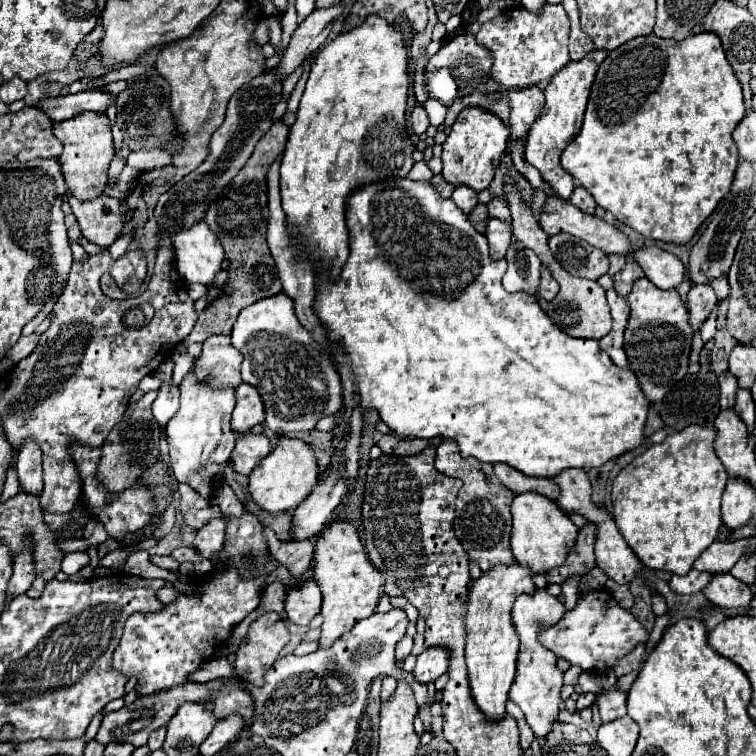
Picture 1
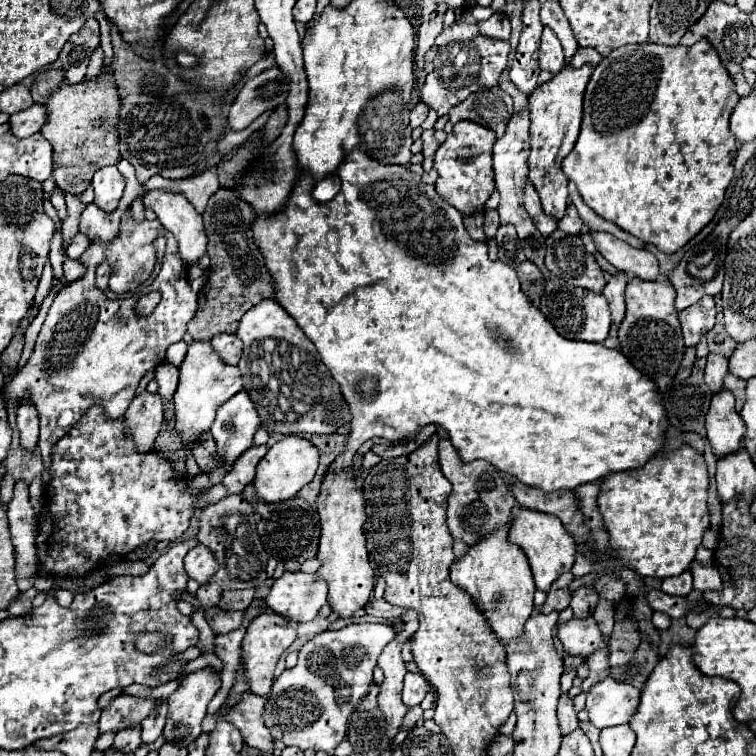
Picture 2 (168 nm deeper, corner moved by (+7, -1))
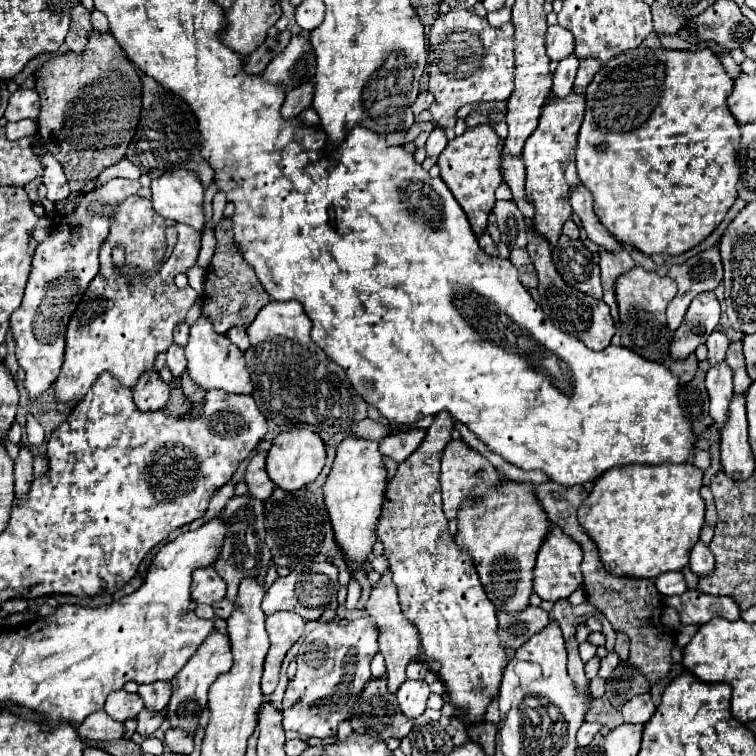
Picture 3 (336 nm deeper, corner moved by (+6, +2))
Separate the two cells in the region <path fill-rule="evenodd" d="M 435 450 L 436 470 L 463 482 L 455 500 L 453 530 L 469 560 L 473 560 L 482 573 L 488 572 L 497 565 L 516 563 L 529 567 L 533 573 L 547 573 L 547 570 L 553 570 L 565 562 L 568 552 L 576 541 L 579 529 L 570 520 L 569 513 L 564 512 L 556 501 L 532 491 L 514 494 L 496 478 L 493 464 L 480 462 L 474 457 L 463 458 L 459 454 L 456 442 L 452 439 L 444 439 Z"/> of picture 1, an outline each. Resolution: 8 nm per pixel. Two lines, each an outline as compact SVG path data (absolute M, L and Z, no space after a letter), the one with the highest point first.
M444 439L435 449L435 468L446 476L463 482L455 500L453 530L469 560L473 560L482 570L488 572L497 565L517 563L510 547L512 513L511 503L514 492L508 490L496 475L493 464L480 462L477 458L463 458L452 439Z
M532 491L515 494L511 513L510 547L517 563L529 567L533 573L547 573L547 570L553 570L565 562L579 529L570 520L569 513L564 512L556 501Z

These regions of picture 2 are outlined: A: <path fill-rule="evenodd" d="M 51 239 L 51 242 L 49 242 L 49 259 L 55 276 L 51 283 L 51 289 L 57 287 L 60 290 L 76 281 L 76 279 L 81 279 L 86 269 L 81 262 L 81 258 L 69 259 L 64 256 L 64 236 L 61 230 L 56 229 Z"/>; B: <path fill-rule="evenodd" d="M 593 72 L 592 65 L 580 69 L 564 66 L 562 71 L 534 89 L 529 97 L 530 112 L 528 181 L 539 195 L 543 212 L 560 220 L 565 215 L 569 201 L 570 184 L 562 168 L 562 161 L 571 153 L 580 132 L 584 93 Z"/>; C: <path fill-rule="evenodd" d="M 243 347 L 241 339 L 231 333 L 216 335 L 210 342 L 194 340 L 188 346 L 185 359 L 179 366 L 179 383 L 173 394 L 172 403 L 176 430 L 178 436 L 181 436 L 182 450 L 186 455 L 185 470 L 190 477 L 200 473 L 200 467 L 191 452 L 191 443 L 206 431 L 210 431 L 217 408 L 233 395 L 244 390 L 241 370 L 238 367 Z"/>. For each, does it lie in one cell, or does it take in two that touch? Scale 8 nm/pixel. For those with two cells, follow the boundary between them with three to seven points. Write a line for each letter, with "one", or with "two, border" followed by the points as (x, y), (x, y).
A: two, border (65, 257), (61, 267), (62, 277), (55, 278)
B: one
C: two, border (210, 342), (213, 349), (224, 362), (237, 366)

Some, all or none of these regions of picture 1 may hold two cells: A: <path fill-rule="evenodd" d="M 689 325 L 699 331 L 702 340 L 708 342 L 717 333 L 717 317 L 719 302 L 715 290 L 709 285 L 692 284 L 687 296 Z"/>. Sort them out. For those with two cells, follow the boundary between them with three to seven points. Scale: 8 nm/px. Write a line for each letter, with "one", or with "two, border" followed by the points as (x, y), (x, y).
A: two, border (718, 303), (699, 326), (699, 330)

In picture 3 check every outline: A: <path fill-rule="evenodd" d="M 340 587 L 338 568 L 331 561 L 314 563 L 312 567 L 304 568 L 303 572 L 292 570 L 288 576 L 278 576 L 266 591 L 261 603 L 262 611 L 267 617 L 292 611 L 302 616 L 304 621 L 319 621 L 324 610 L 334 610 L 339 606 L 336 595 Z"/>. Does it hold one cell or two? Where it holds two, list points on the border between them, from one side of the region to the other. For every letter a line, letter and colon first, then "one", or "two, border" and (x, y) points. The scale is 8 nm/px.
A: one

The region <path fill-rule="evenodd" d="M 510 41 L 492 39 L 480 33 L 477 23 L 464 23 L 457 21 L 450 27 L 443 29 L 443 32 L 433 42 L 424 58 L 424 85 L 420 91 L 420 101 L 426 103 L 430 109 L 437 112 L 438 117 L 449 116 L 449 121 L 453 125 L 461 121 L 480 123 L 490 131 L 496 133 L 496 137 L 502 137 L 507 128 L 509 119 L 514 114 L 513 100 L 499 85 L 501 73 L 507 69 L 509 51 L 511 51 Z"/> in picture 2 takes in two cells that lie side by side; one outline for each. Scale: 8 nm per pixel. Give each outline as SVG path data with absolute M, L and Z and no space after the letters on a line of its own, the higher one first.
M457 21L433 42L424 58L424 85L420 91L420 101L437 112L438 117L449 114L458 103L482 89L498 87L501 73L507 69L510 41L492 39L480 33L477 23Z
M501 87L482 89L449 110L449 121L453 125L461 121L480 123L499 138L514 114L513 100Z

